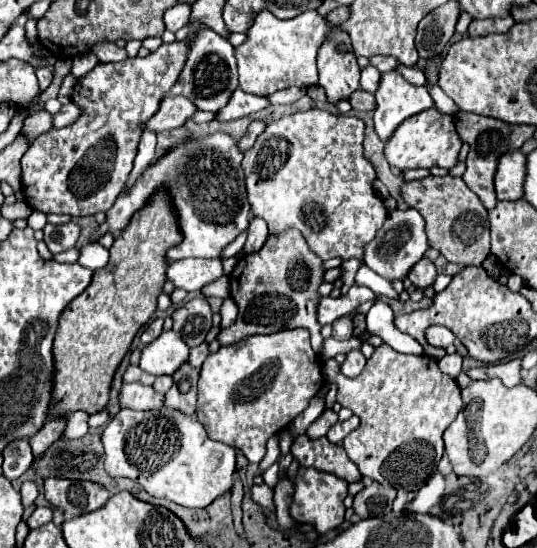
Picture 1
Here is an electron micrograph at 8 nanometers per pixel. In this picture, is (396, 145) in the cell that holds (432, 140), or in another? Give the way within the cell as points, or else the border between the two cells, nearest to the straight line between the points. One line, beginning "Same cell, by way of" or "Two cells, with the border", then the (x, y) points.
Same cell, by way of (423, 139)

